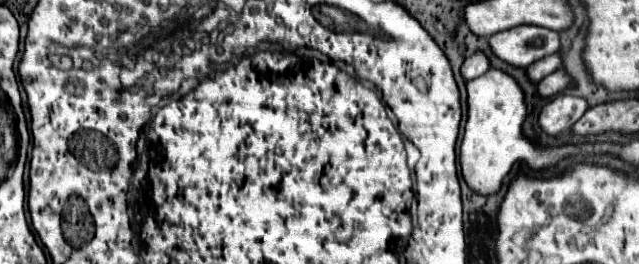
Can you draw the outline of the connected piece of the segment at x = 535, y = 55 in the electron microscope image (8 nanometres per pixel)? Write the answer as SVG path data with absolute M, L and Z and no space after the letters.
M518 25L492 35L490 45L506 63L528 67L560 49L560 33L538 25Z

